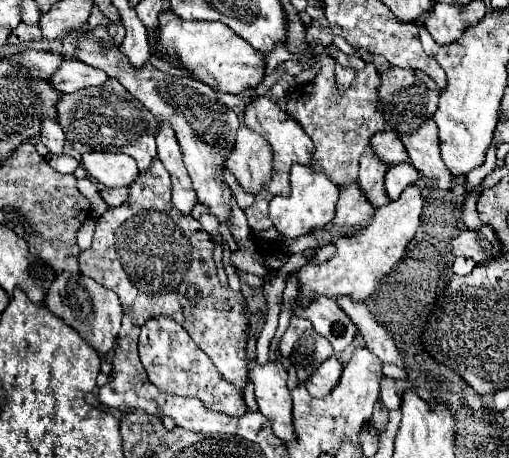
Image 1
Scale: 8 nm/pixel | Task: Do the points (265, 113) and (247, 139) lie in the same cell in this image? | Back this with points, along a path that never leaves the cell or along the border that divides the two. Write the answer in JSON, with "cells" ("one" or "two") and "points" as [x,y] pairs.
{"cells":"two","points":[[241,122],[249,126],[250,129],[256,130],[258,133],[261,133],[262,137],[265,137],[265,140],[271,145],[273,151],[273,170]]}

